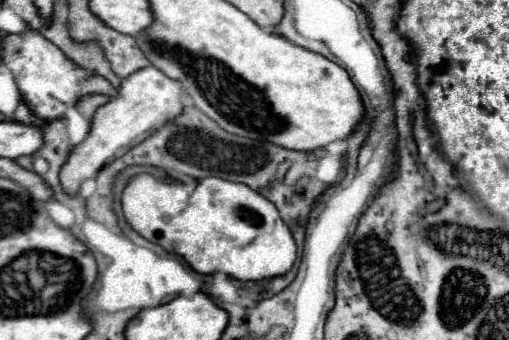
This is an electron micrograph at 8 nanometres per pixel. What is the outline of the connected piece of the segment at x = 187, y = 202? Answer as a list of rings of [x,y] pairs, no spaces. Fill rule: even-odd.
[[[149,174],[131,178],[121,196],[123,214],[131,228],[153,244],[163,246],[167,252],[183,256],[195,272],[217,274],[223,272],[235,280],[265,280],[287,274],[297,258],[297,246],[289,226],[281,220],[273,202],[245,184],[229,182],[223,178],[203,178],[197,182],[165,184]]]

